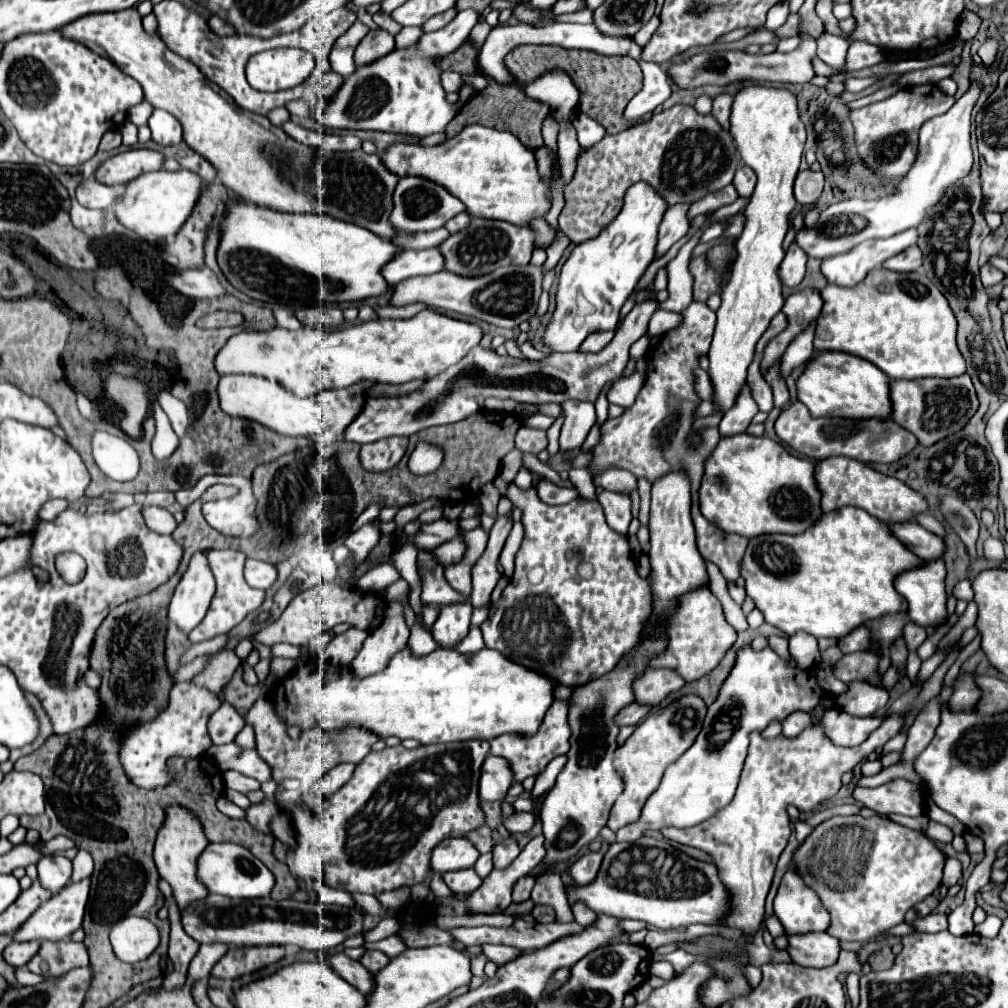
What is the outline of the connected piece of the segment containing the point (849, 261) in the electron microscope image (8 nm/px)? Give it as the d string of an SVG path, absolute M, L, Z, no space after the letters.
M903 230L881 240L865 240L845 254L823 260L821 274L829 284L853 288L887 258L913 244L917 244L917 230Z

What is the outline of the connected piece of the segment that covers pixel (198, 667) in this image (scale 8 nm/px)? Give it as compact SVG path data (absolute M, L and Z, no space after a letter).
M205 654L205 656L197 656L197 658L195 658L195 660L191 660L189 664L181 666L181 670L173 674L173 680L175 680L175 682L183 682L183 680L187 682L187 680L191 680L193 676L197 676L199 672L203 672L203 670L205 670L205 666L209 664L211 656L213 656L213 654Z

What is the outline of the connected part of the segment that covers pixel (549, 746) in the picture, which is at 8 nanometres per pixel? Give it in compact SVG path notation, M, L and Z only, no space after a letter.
M555 700L549 710L545 712L545 718L539 726L539 730L533 736L523 736L523 734L501 734L491 740L491 754L501 756L509 762L509 768L513 772L515 782L523 782L529 776L537 776L545 770L545 766L561 754L567 754L569 750L569 726L567 726L567 702Z

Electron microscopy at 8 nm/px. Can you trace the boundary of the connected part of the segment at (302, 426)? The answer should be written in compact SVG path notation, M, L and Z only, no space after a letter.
M225 376L219 380L217 394L221 410L231 418L245 418L253 422L261 422L265 428L283 434L283 436L307 436L307 434L321 434L339 440L341 432L353 418L359 414L361 404L365 404L365 388L371 384L353 386L351 390L325 390L317 396L309 398L293 398L285 388L269 382L265 378L251 378L251 376Z

